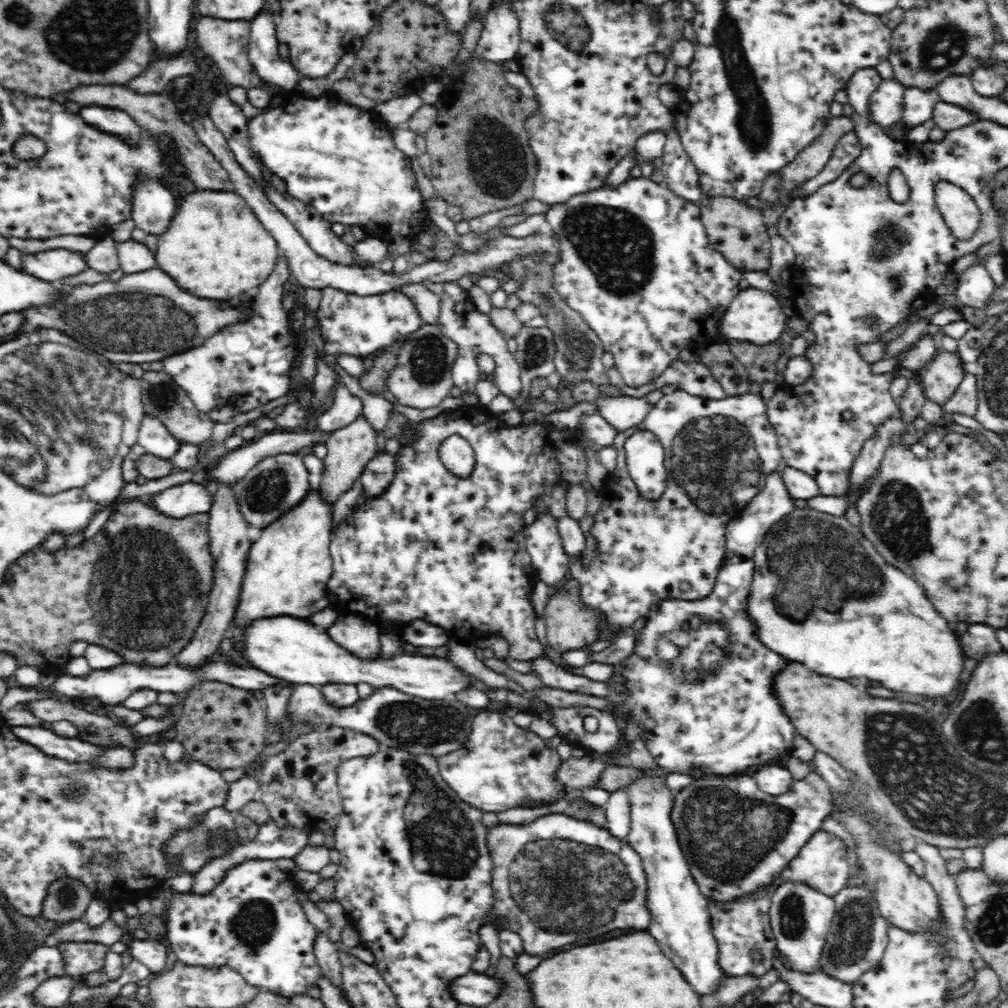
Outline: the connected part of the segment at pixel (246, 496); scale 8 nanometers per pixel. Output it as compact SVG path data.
M294 454L270 455L257 462L236 486L234 495L238 501L238 509L244 519L256 528L264 529L278 517L299 505L311 490L308 483L309 470L304 464L303 457Z

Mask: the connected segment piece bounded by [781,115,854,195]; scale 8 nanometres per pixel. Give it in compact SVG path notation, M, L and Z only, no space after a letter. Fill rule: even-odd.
M841 115L840 117L832 117L826 124L825 130L818 134L814 141L802 149L797 157L783 169L783 192L789 192L794 189L794 186L806 182L810 178L826 166L827 160L833 153L835 144L842 138L843 134L852 131L854 123L850 117Z

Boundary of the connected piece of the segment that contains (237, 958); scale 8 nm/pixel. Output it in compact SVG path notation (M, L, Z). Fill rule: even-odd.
M244 860L226 870L224 878L220 878L216 887L204 895L192 893L192 890L173 892L164 908L167 940L178 961L186 965L208 969L228 966L240 973L250 986L281 994L282 997L298 997L310 986L316 986L323 974L313 947L317 932L295 895L297 889L295 880L278 867L277 861Z

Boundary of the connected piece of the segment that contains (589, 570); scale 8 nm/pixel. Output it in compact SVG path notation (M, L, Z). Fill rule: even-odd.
M676 390L672 394L664 395L654 406L650 413L637 426L628 430L619 432L616 435L613 447L617 450L617 465L612 473L605 479L604 487L598 490L598 498L601 504L599 510L594 514L594 524L591 527L590 534L596 541L596 555L592 558L590 564L583 564L582 556L570 557L566 564L568 567L568 576L573 577L579 582L579 598L590 609L598 610L605 617L606 626L602 628L601 636L610 636L612 630L624 630L630 628L638 618L646 617L654 605L666 599L679 600L700 600L706 598L712 593L714 582L718 572L721 570L722 563L726 563L726 526L730 520L738 518L738 514L742 514L742 510L746 508L746 504L750 504L754 500L754 496L758 496L758 490L763 489L767 475L783 465L783 456L781 455L777 435L768 421L767 405L762 401L761 395L750 394L749 392L742 396L726 397L723 399L706 399L691 395L683 390ZM636 431L649 431L654 433L657 439L663 444L665 449L665 467L667 468L667 485L662 492L662 496L658 500L650 500L644 498L637 489L635 482L629 476L627 463L623 461L624 445L627 438L630 438Z

